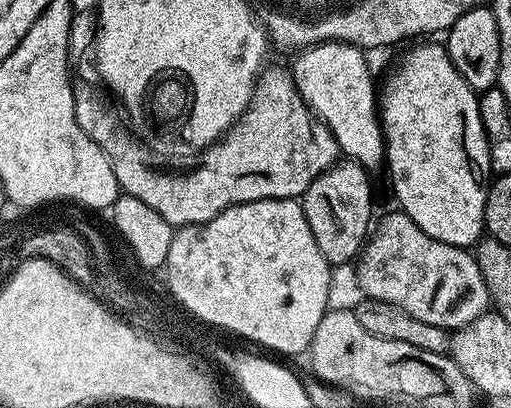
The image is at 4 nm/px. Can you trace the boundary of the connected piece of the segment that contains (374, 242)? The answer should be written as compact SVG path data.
M392 211L380 225L378 222L358 258L362 294L368 299L389 301L417 321L425 321L425 325L448 329L469 325L485 314L492 300L474 254L429 237L404 211Z

